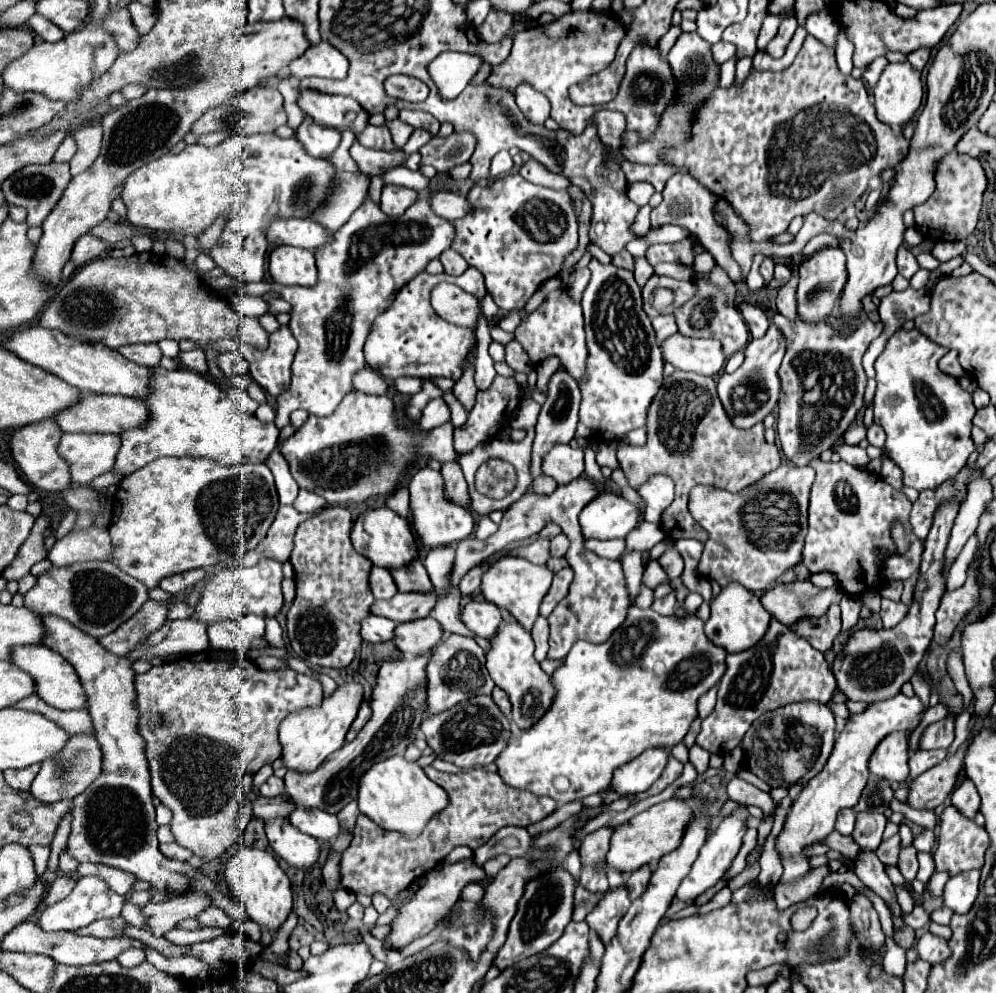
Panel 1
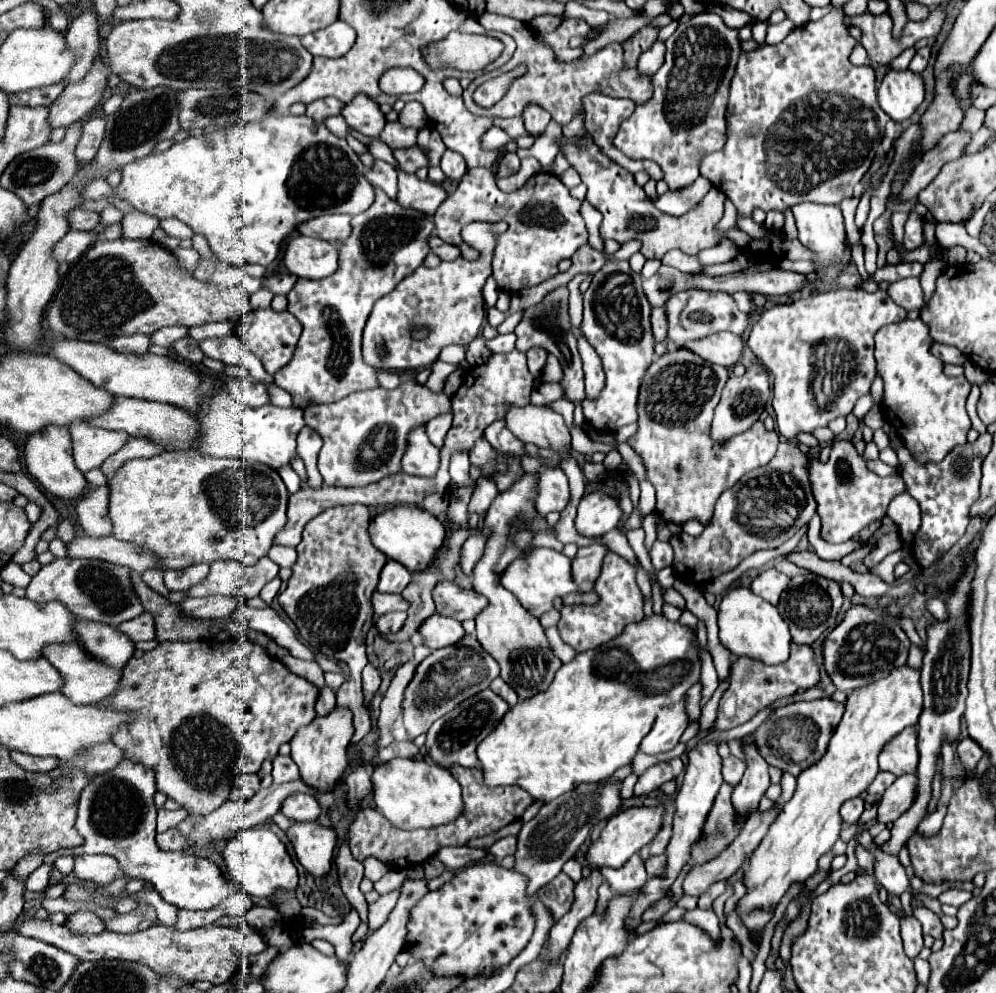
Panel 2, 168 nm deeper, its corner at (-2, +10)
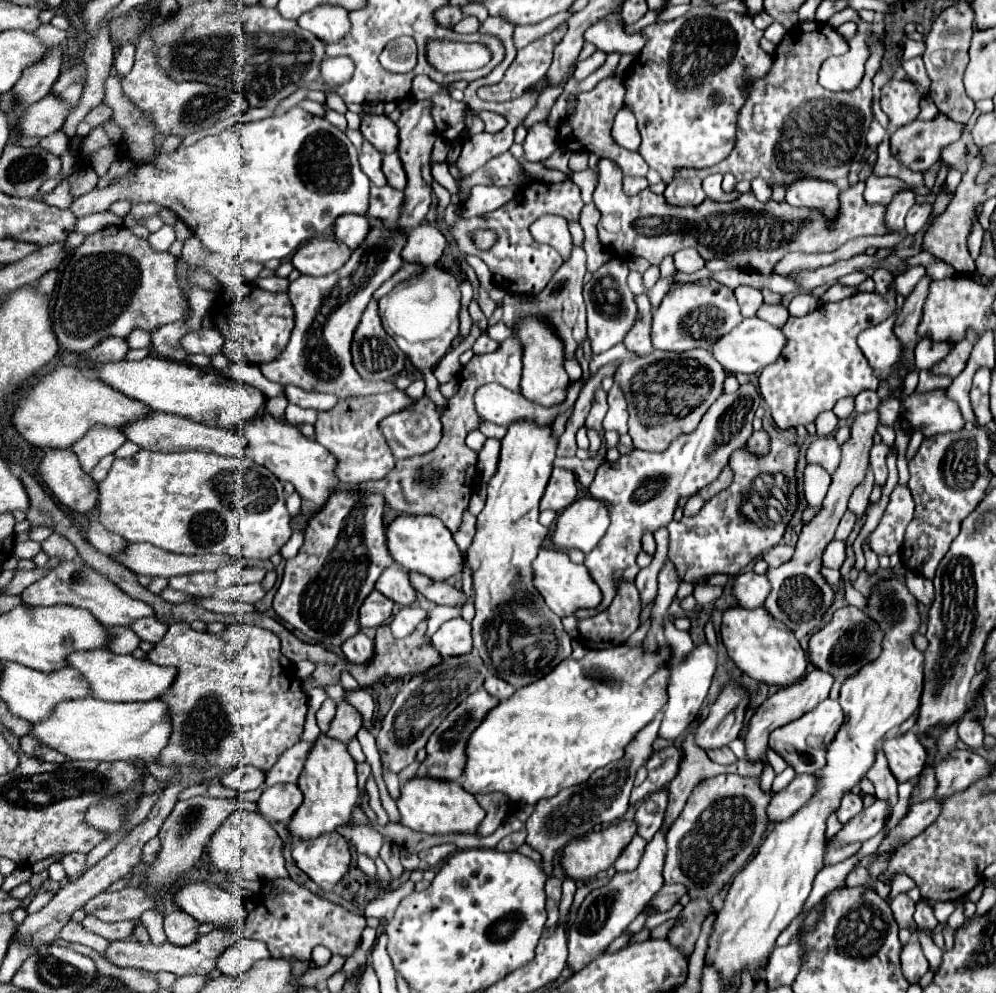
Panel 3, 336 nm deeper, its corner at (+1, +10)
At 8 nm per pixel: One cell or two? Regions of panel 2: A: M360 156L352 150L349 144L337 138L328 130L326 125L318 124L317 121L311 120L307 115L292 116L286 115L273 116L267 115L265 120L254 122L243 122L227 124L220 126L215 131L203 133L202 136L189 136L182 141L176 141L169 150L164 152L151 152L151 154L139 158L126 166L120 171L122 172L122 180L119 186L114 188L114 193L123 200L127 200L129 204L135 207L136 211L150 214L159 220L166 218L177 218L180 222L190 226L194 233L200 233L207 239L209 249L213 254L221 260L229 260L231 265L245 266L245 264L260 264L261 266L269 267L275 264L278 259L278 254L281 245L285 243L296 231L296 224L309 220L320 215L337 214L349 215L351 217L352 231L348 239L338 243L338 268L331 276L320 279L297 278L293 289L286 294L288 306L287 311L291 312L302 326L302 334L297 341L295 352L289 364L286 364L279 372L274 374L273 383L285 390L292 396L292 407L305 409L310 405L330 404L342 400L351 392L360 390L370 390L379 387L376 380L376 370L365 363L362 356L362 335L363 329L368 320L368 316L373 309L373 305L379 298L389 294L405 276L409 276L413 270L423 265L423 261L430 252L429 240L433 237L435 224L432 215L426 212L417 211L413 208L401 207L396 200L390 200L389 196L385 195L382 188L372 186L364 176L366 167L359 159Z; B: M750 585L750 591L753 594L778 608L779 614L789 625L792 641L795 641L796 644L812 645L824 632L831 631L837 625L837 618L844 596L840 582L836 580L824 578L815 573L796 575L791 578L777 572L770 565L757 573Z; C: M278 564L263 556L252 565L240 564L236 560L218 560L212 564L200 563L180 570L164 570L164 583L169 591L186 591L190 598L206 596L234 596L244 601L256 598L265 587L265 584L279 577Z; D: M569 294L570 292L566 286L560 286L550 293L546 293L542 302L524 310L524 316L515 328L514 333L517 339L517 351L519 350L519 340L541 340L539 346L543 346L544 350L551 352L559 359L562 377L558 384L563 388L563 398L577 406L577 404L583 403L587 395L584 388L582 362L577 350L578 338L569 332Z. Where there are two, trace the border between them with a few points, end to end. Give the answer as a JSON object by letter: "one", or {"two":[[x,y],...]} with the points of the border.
{"A":{"two":[[374,187],[373,201],[370,205],[351,217]]},"B":{"two":[[791,578],[781,592],[777,606]]},"C":{"two":[[210,565],[208,572],[201,581],[185,590]]},"D":"one"}

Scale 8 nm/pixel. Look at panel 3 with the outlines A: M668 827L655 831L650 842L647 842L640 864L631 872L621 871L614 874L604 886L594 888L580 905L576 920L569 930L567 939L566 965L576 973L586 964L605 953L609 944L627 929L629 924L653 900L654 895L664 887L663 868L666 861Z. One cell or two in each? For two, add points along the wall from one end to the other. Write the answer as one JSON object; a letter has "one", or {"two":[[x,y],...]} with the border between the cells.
{"A":"one"}

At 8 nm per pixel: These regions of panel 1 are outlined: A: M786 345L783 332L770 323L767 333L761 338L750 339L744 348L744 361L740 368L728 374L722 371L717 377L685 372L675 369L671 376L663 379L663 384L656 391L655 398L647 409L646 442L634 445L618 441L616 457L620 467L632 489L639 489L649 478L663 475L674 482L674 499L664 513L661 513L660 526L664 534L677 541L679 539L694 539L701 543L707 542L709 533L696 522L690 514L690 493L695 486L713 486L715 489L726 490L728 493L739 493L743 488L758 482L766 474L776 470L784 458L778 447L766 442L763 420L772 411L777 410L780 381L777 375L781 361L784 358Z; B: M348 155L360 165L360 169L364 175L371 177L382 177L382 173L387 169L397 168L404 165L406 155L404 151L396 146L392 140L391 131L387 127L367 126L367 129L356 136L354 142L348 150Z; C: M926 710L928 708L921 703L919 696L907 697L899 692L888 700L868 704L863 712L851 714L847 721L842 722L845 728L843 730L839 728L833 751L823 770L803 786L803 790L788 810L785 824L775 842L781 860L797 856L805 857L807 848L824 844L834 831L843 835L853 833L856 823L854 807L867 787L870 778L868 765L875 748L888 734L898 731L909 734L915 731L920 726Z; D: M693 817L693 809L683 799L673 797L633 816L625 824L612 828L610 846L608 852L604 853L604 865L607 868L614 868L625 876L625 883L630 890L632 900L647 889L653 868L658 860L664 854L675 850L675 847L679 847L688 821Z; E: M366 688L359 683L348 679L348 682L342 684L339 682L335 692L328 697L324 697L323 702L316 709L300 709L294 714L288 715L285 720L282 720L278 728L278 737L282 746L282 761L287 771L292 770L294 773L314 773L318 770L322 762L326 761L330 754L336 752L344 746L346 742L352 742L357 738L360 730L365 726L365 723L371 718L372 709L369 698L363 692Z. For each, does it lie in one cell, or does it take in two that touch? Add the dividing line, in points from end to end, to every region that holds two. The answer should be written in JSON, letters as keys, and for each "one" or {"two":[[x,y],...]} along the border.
{"A":{"two":[[717,377],[717,397],[727,419],[736,428],[762,423]]},"B":{"two":[[356,136],[362,145],[369,148],[387,152],[400,149]]},"C":{"two":[[853,808],[844,807],[838,812],[834,825],[835,830]]},"D":{"two":[[653,866],[644,863],[625,876]]},"E":{"two":[[366,697],[360,703],[356,715],[346,731],[346,741]]}}

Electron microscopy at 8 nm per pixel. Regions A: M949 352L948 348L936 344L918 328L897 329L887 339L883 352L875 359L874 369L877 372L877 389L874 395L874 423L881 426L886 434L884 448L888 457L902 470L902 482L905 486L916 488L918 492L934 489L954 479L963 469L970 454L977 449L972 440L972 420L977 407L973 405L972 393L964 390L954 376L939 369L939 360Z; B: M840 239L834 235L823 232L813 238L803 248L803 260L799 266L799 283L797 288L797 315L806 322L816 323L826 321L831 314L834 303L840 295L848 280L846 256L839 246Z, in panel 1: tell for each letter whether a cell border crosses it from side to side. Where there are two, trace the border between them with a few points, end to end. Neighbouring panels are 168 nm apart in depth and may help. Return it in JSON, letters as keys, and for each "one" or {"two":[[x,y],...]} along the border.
{"A":"one","B":{"two":[[839,246],[824,245],[804,256]]}}

